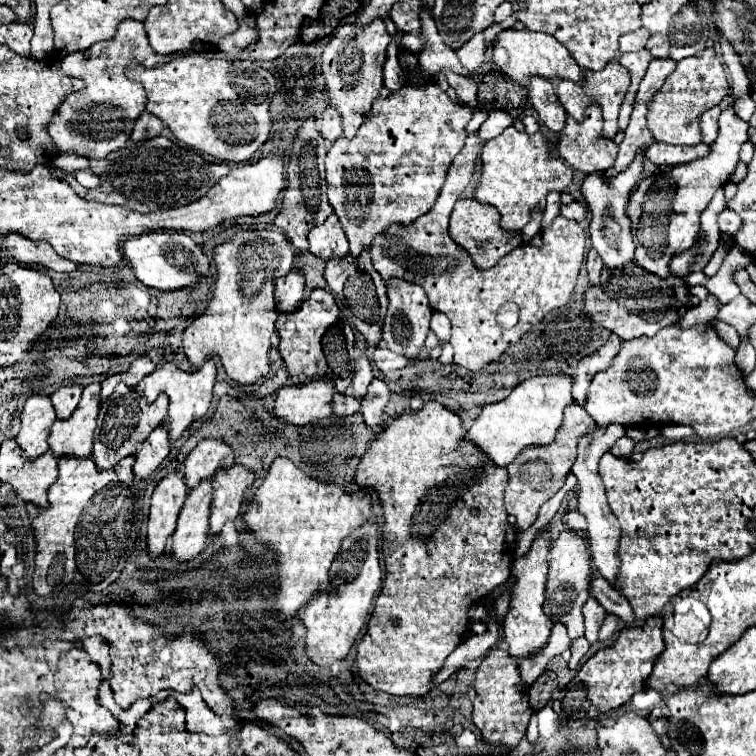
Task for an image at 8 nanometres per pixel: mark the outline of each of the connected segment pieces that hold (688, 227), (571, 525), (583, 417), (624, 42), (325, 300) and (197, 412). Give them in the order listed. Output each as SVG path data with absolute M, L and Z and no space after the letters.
M733 106L725 108L719 116L719 136L717 140L711 144L711 152L709 156L695 160L695 162L687 162L681 166L675 166L669 172L659 172L653 174L649 178L643 178L641 184L637 186L637 190L631 194L629 204L627 204L627 216L631 220L631 232L633 232L633 242L635 242L635 264L641 266L643 270L659 276L659 278L669 278L669 262L675 254L681 254L689 248L693 248L693 244L697 242L697 232L699 232L699 216L701 212L709 206L713 194L717 188L721 188L731 172L735 170L737 162L739 162L739 150L741 146L749 140L749 124L743 122L735 112Z
M567 510L567 512L563 514L563 520L565 520L565 526L567 526L569 530L579 530L579 532L583 532L585 538L587 538L587 520L585 520L585 516L583 516L579 510Z
M577 404L567 406L563 424L557 430L557 436L547 446L535 446L523 450L507 468L509 472L509 484L505 488L505 510L507 514L515 516L515 526L519 530L527 530L535 518L543 502L547 502L557 490L563 488L567 474L571 472L571 466L577 458L577 440L587 434L589 428L595 428L595 420Z
M639 28L631 34L623 34L623 38L619 40L621 52L639 52L639 50L643 50L649 36L651 36L651 32L647 28Z
M313 290L309 300L299 310L295 310L295 314L279 314L279 318L277 318L277 332L281 338L279 354L287 366L291 382L295 386L333 376L333 372L327 364L325 352L323 352L323 336L333 326L339 326L339 324L343 324L341 310L335 302L335 298L327 290Z
M205 362L203 368L193 370L193 372L183 372L175 364L161 364L153 374L149 374L143 380L143 394L145 394L147 404L153 404L159 394L167 394L167 398L169 398L169 412L167 412L165 426L167 426L171 442L181 438L181 434L189 428L191 422L195 422L207 414L211 396L213 396L215 374L217 374L215 362Z

